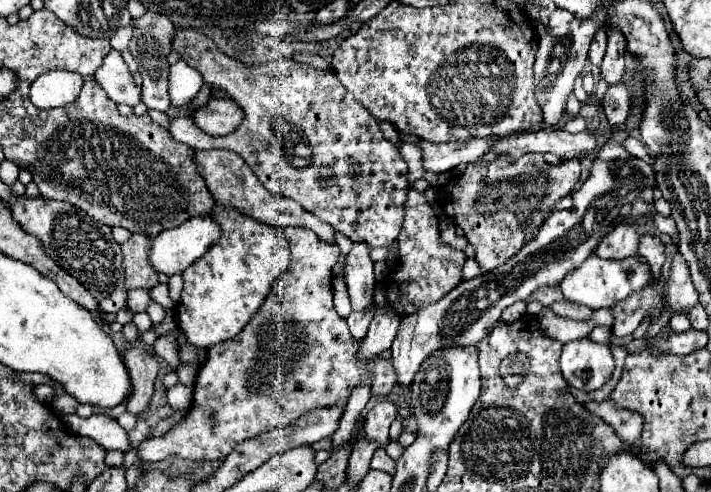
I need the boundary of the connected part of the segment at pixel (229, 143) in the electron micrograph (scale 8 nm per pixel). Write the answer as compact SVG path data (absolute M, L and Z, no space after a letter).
M192 29L176 31L172 49L178 51L182 61L194 67L206 83L224 87L226 95L236 101L244 113L242 125L226 137L210 137L198 129L190 117L170 119L170 133L176 141L186 143L192 149L230 149L238 153L266 189L298 201L306 211L314 213L320 221L332 225L338 233L356 243L364 241L368 247L388 247L396 241L404 221L406 193L412 187L406 179L406 161L402 161L398 147L384 139L378 121L368 113L368 109L350 97L334 71L322 71L312 65L296 63L294 59L278 59L250 67L228 57L210 37Z

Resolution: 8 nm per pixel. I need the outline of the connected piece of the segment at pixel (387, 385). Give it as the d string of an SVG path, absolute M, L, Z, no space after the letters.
M374 359L376 365L372 367L372 395L388 395L396 383L396 373L392 367L392 361L386 359Z

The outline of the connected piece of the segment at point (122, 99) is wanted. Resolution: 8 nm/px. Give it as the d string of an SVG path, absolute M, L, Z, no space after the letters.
M112 51L104 57L102 67L96 71L96 81L114 103L126 103L134 107L140 101L142 89L134 83L132 73L118 51Z

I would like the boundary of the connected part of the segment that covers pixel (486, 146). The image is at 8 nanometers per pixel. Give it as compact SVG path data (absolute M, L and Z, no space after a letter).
M470 137L466 141L438 145L422 141L420 147L424 151L424 167L432 173L444 173L460 163L478 161L480 157L490 153L490 145L494 145L494 141L498 141L498 137Z

